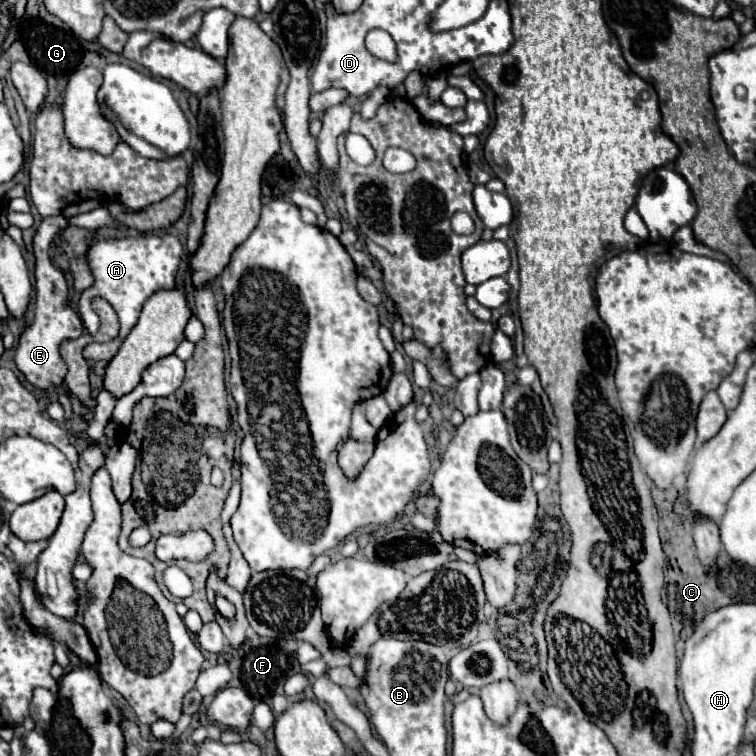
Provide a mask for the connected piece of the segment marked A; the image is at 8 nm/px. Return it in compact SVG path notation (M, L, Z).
M142 235L142 237L126 237L126 239L100 239L88 249L88 265L94 275L94 285L82 291L80 297L80 313L83 322L90 322L92 311L92 299L102 297L106 299L120 321L120 335L110 343L90 343L84 349L86 359L104 359L110 361L116 351L120 349L126 335L132 331L140 317L140 309L144 301L160 291L160 289L172 289L176 285L176 273L182 259L182 245L174 235Z

